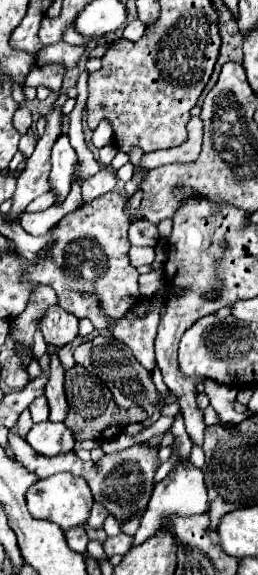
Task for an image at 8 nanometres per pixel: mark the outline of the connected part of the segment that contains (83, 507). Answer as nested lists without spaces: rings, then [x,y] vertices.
[[[60,472],[60,474],[54,474],[54,476],[50,476],[50,478],[38,480],[38,482],[28,490],[26,502],[28,502],[28,512],[30,512],[34,518],[54,522],[54,524],[58,524],[62,530],[68,530],[68,528],[74,528],[74,526],[82,526],[82,524],[88,520],[90,510],[92,510],[92,506],[94,506],[90,488],[88,488],[88,484],[84,482],[84,478],[74,476],[74,474],[68,474],[68,472]]]

